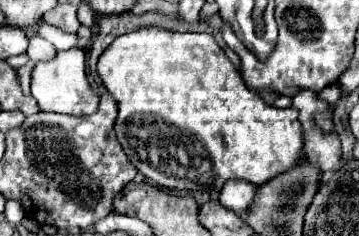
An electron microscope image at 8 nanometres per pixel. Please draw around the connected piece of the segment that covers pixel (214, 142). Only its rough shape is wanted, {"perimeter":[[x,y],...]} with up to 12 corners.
{"perimeter":[[139,28],[97,72],[153,184],[261,186],[295,168],[295,108],[211,34]]}

